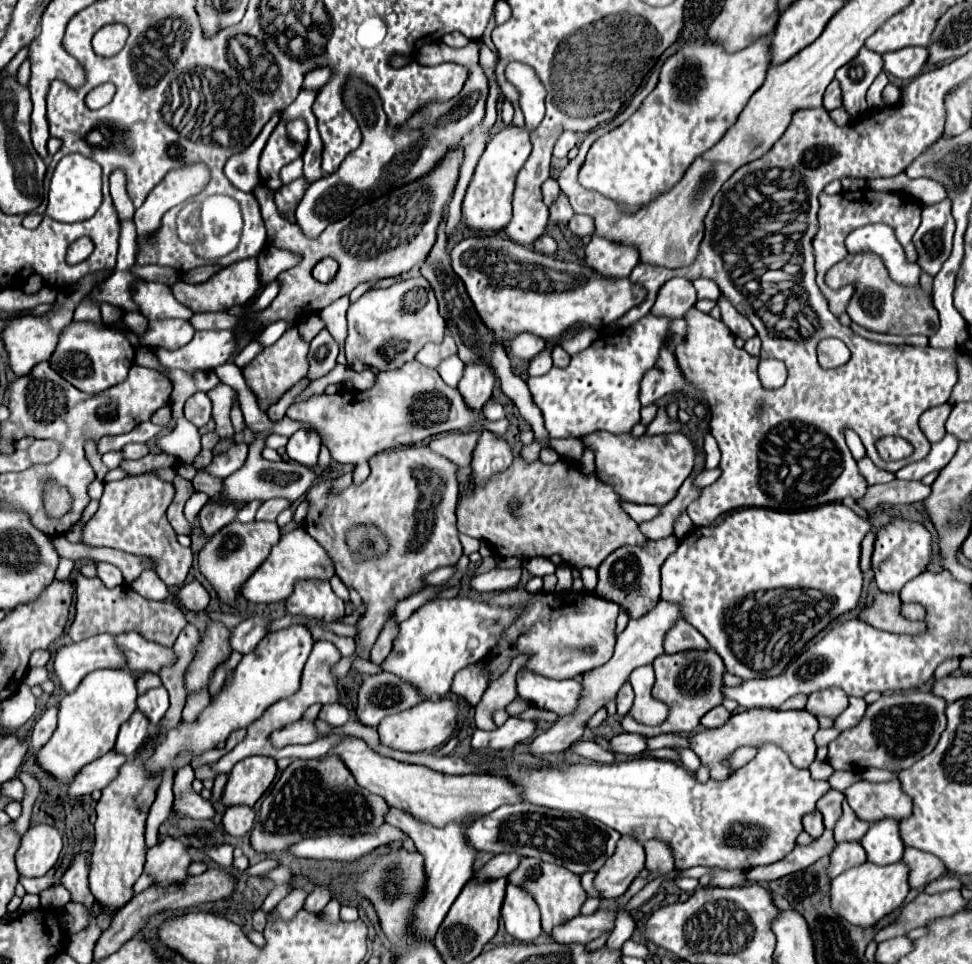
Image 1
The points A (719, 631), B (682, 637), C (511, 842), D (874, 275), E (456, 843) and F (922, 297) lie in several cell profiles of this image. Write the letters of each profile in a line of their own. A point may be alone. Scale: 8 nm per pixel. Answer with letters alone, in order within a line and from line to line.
A
B
C
D F
E

